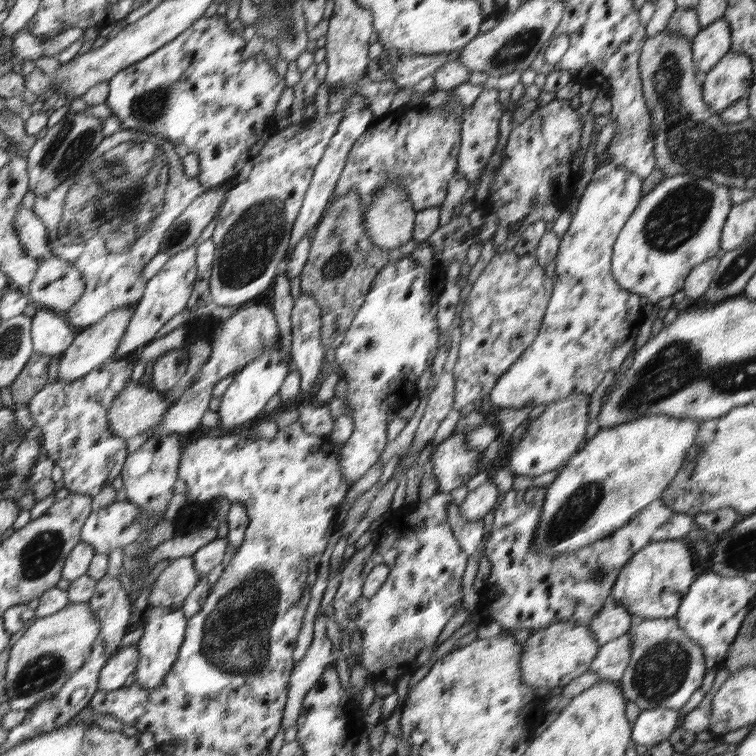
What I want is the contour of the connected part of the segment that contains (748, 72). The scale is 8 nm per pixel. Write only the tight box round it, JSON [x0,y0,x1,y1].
[703,51,752,115]

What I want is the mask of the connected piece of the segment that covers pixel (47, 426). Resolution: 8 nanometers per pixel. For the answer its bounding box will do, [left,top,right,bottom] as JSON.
[29,358,136,496]

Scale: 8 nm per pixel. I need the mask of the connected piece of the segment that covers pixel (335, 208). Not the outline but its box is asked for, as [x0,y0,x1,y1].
[299,187,389,350]

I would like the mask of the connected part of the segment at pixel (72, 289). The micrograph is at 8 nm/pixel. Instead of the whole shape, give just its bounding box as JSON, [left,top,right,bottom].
[30,257,87,315]

